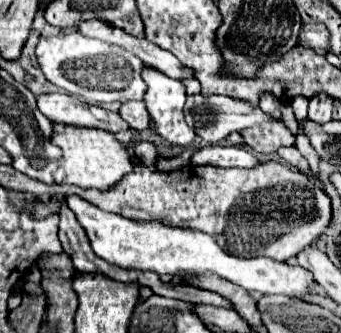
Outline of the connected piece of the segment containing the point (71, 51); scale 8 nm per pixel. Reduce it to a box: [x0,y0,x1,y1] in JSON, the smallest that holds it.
[35,31,147,103]

